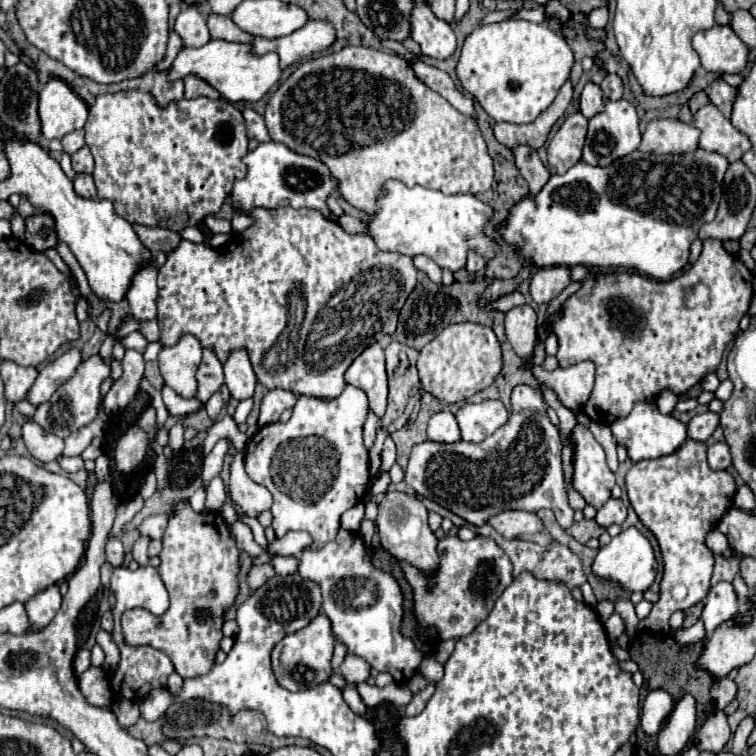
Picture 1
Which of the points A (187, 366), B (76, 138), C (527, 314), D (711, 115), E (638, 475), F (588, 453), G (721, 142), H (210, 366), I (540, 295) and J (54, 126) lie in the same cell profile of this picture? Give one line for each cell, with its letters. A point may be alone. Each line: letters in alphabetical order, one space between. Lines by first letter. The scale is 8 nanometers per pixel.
A
B
C
D G
E
F
H
I
J

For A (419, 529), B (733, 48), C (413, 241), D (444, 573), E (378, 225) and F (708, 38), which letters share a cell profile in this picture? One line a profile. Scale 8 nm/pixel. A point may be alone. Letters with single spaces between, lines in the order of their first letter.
A
B F
C E
D

